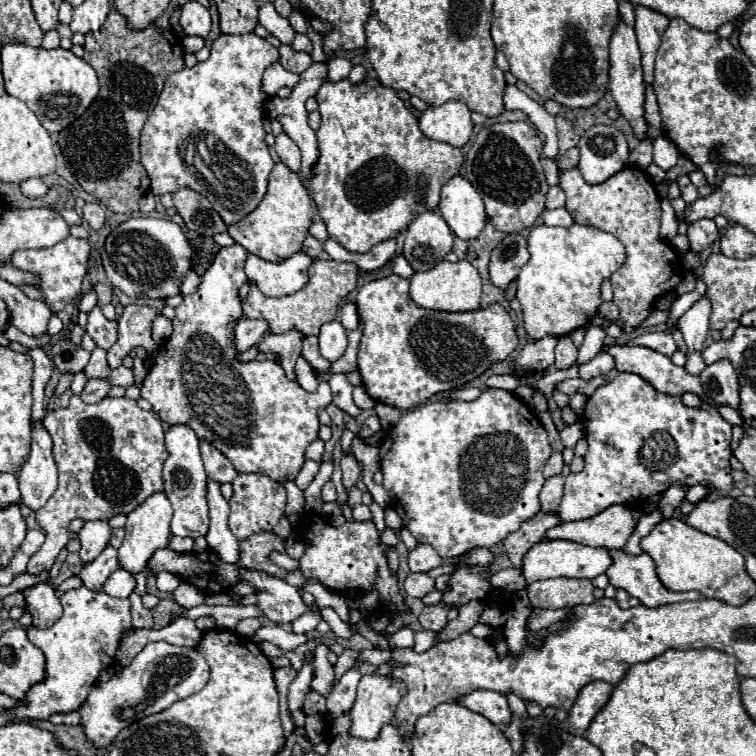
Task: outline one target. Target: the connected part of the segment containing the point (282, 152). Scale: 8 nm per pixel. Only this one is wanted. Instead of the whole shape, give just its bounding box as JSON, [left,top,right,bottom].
[274,132,300,172]

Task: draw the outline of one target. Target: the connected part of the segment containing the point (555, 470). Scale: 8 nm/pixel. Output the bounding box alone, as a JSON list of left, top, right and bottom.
[544,452,564,478]

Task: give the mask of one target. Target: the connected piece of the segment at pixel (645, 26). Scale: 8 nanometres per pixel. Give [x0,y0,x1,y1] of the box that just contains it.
[636,6,668,84]

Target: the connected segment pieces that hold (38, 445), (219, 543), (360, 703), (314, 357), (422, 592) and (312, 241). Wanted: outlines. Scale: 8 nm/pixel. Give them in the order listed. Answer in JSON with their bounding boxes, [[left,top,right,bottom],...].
[[18,420,58,510],[206,482,240,564],[350,674,406,740],[302,338,330,372],[404,574,434,598],[302,236,324,258]]

